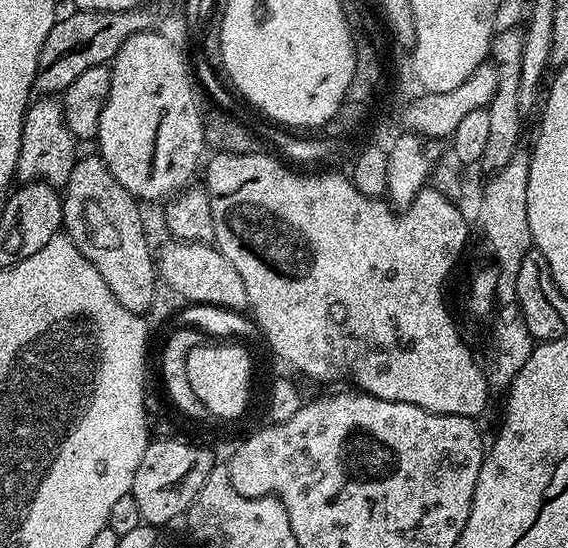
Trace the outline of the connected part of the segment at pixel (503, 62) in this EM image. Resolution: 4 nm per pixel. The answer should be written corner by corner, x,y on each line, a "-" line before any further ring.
500,28
495,36
491,38
491,52
489,54
490,64
495,66
497,75
499,76
499,86
497,91
493,93
493,99
488,103
486,110
489,115
489,136
485,142
485,155
481,155
478,164
484,169
484,174
490,175
498,171
501,167
505,167
505,163
509,163
509,159
515,154
515,150
520,148
521,141
519,136
522,135
522,117
523,114
519,110
517,103
517,87
521,79
521,53
523,51
523,33
515,29

